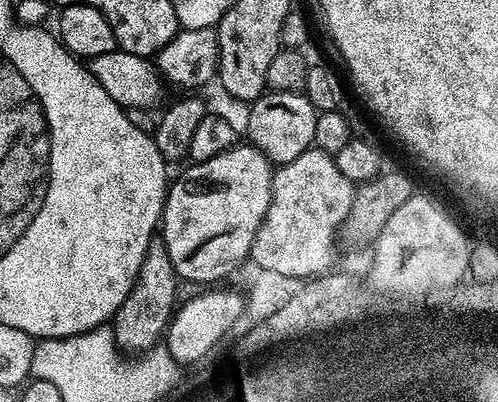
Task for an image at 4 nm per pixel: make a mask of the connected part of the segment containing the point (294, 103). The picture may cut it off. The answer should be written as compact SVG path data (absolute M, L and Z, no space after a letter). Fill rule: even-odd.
M263 92L249 106L250 114L246 117L246 133L249 144L255 145L275 166L286 165L296 155L314 145L316 119L319 110L312 107L305 92L275 93Z

